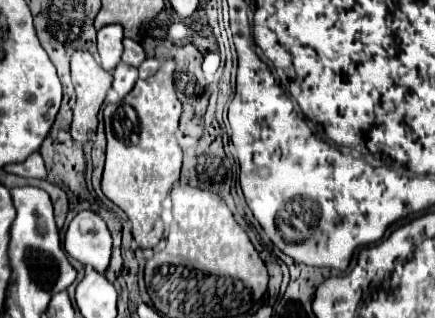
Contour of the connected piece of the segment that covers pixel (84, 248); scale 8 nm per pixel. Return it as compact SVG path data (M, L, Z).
M80 211L66 229L64 249L82 265L104 273L112 255L112 237L102 217L94 211Z

